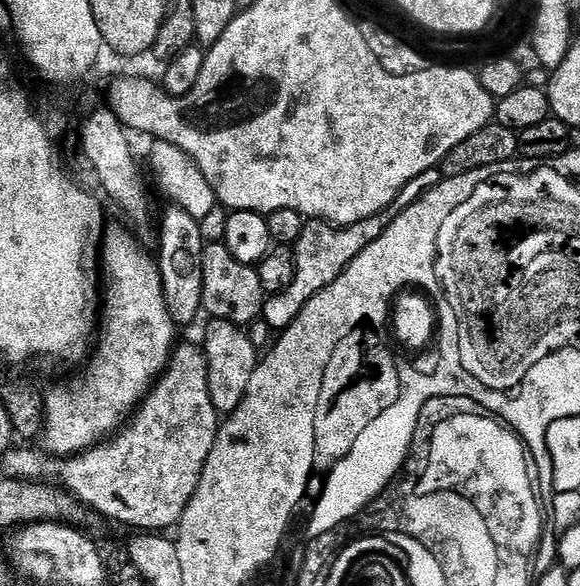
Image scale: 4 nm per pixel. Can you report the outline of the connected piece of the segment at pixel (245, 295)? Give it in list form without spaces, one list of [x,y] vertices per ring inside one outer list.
[[[221,241],[208,242],[199,260],[199,276],[202,279],[201,311],[210,318],[221,319],[238,325],[246,325],[262,314],[267,293],[261,284],[256,266],[241,264],[225,248]]]

